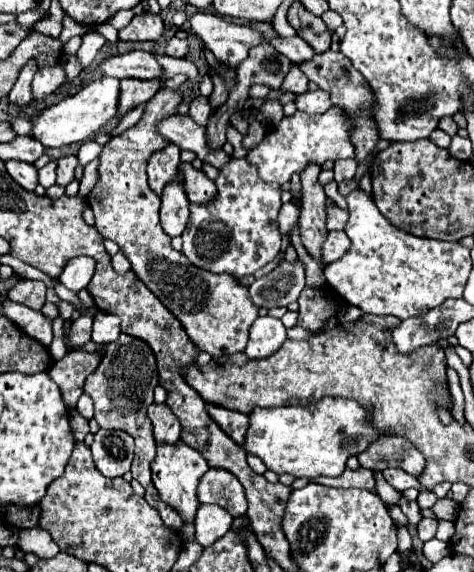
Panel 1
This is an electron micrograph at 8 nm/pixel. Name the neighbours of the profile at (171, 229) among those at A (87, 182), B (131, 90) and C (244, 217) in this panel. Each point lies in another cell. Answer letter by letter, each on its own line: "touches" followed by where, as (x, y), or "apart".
A: apart
B: apart
C: touches (188, 220)

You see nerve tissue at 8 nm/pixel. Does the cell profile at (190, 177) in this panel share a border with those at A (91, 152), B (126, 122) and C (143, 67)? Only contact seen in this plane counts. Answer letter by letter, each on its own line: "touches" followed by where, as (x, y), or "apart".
A: apart
B: apart
C: apart

